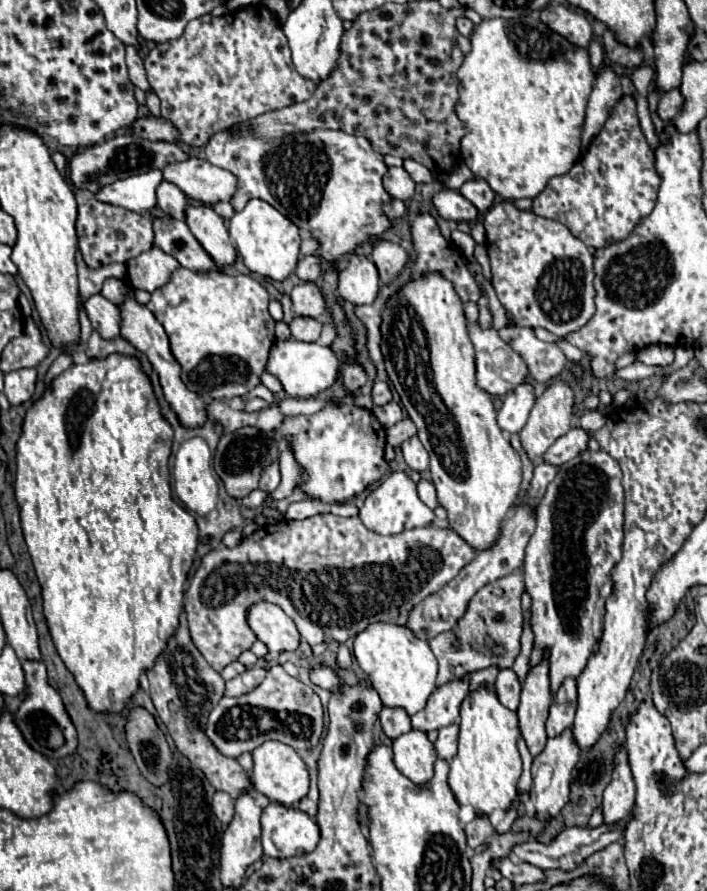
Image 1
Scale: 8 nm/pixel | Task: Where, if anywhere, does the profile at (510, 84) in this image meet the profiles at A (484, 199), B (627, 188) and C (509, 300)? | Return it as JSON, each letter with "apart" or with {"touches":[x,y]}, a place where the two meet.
{"A":{"touches":[488,184]},"B":{"touches":[558,175]},"C":{"touches":[507,199]}}

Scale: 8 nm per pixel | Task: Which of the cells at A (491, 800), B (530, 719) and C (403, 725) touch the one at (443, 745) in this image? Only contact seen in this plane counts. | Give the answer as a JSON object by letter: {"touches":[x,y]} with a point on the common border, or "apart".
{"A":{"touches":[457,741]},"B":"apart","C":"apart"}

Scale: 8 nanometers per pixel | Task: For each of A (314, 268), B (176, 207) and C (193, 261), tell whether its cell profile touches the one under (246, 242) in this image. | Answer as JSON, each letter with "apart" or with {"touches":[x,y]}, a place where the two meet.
{"A":{"touches":[296,264]},"B":"apart","C":"apart"}

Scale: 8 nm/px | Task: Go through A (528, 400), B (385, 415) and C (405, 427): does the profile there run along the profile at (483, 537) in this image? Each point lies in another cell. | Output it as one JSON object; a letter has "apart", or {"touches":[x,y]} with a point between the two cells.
{"A":{"touches":[498,424]},"B":{"touches":[401,404]},"C":{"touches":[414,425]}}

